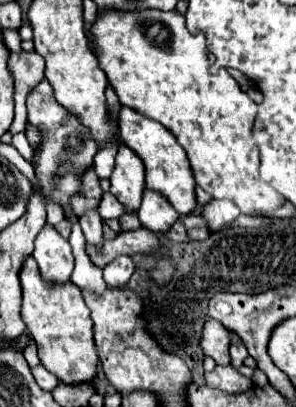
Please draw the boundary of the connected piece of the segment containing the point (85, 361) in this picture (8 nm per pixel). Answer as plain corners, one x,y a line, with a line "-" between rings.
33,256
25,260
19,276
23,286
21,318
27,326
27,332
39,346
41,364
63,384
93,386
99,358
93,342
93,320
89,316
89,308
81,296
81,290
73,282
67,282
63,288
47,288
39,276
39,268
35,268

